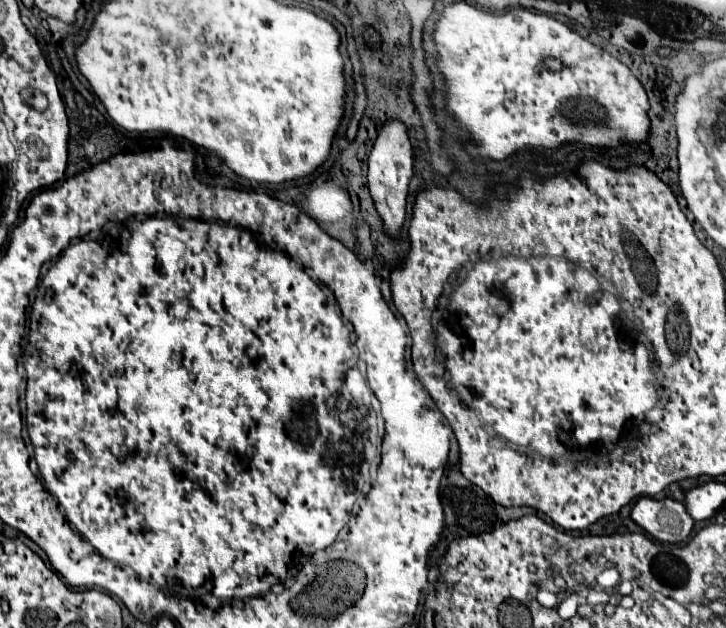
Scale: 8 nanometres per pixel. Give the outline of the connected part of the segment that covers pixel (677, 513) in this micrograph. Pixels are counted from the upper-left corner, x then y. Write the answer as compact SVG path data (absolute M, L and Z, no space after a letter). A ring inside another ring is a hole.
M641 497L635 503L635 507L631 509L631 519L635 525L639 525L643 531L647 531L647 535L653 541L659 541L659 543L683 543L693 529L693 519L685 511L685 505L675 499L669 499L669 497L665 497L665 499Z

